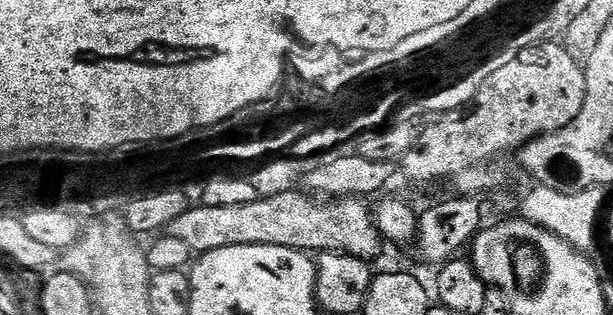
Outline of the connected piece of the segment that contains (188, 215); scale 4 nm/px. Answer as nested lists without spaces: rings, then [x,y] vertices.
[[[291,191],[261,197],[250,203],[238,203],[238,207],[210,207],[196,203],[178,215],[178,219],[168,225],[166,233],[174,239],[182,239],[182,243],[186,243],[196,255],[243,245],[277,245],[305,251],[316,249],[320,253],[349,253],[365,259],[379,255],[382,238],[367,200],[359,197],[321,199],[304,193]]]

